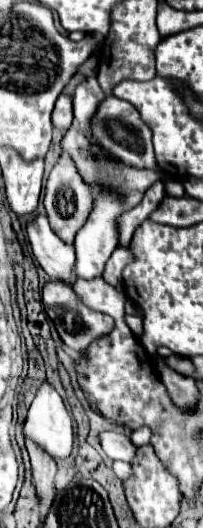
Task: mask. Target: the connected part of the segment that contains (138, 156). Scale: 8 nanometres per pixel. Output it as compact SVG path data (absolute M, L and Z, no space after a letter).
M105 97L93 119L91 129L99 145L105 147L109 153L113 153L117 159L121 159L125 165L135 169L157 169L151 143L153 133L149 131L149 125L141 119L141 113L129 101L121 101L117 97Z

